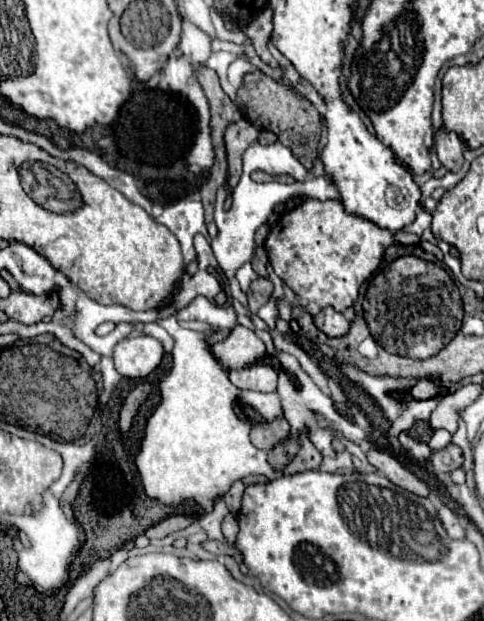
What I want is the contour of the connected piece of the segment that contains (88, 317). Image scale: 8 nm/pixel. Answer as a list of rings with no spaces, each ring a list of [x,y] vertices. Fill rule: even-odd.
[[[78,293],[76,307],[74,307],[74,319],[72,319],[72,331],[74,331],[74,337],[78,337],[98,355],[112,357],[108,351],[106,337],[96,337],[94,329],[104,321],[134,323],[138,321],[134,317],[146,317],[146,323],[150,323],[150,321],[156,321],[158,311],[130,311],[122,305],[100,305],[92,301],[90,297],[86,297],[84,293]]]

